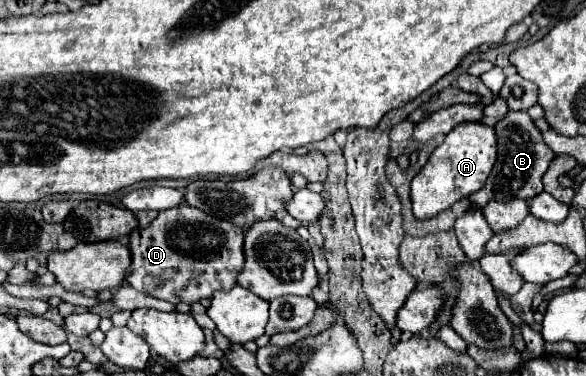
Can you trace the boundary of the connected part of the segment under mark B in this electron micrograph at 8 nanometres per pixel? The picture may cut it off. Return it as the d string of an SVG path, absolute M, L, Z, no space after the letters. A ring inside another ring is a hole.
M507 112L505 118L501 118L495 124L497 140L499 140L499 158L495 162L495 170L491 172L491 178L487 180L487 186L469 198L469 206L483 208L489 202L509 202L515 198L527 200L543 192L543 174L549 168L549 162L555 158L553 150L543 142L541 130L535 128L533 120L527 112Z

